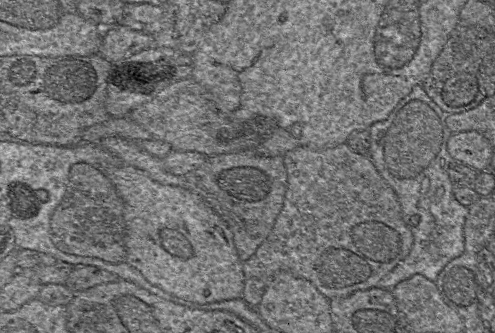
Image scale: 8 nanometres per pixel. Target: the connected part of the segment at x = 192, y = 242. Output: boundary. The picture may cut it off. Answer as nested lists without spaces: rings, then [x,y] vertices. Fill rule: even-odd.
[[[122,165],[111,172],[103,172],[114,185],[118,195],[124,204],[124,222],[125,222],[125,262],[137,269],[143,277],[152,285],[155,285],[165,292],[183,300],[197,303],[210,304],[226,300],[239,299],[243,297],[244,274],[243,262],[240,260],[234,246],[233,234],[226,222],[197,194],[190,190],[171,185],[163,185],[152,178],[145,172],[128,165]]]

